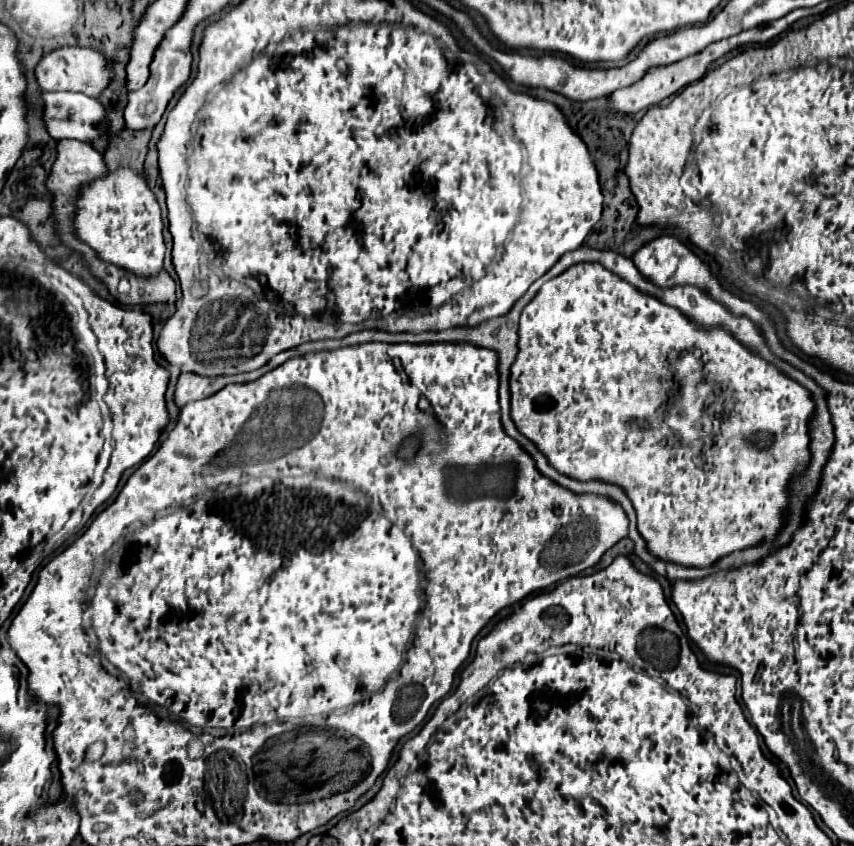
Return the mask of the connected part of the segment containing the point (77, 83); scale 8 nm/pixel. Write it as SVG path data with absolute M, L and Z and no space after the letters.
M64 46L58 50L52 50L46 54L38 66L36 66L36 82L42 90L70 90L70 92L82 92L86 96L96 98L112 78L110 68L106 66L104 54L92 48L80 48L80 46Z

